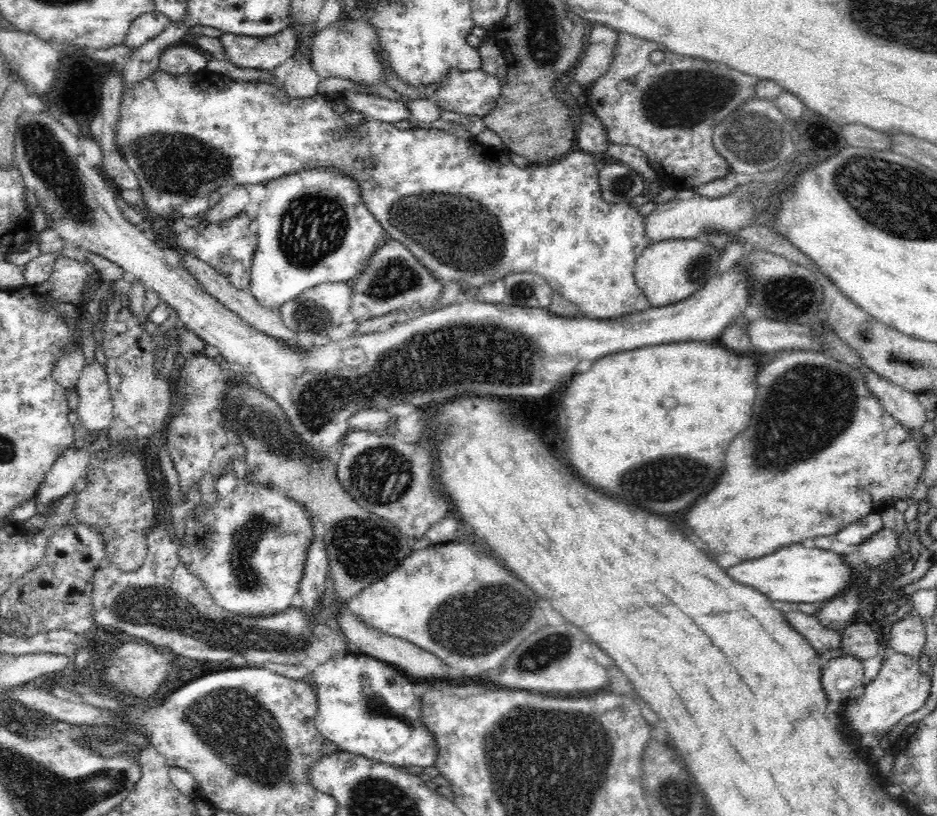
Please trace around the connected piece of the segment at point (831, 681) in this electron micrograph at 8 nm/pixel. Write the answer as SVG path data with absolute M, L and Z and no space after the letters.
M846 655L835 657L821 668L822 686L829 702L846 700L850 690L864 680L864 665L858 657Z

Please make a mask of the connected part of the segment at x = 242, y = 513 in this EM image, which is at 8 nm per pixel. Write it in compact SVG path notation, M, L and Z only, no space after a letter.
M247 481L227 493L219 493L217 503L198 520L193 518L194 509L188 514L185 520L185 543L180 545L176 539L180 561L202 580L216 604L229 613L252 618L282 614L291 608L292 596L298 592L306 551L316 531L311 528L310 514L306 515L307 507L298 507L291 501L290 494L282 497L273 487L272 484L252 484Z

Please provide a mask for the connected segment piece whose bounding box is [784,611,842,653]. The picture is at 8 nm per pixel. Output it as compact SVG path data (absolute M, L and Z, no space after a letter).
M786 612L784 617L790 627L798 632L819 653L836 650L842 645L842 631L828 630L816 616L808 616L802 612Z

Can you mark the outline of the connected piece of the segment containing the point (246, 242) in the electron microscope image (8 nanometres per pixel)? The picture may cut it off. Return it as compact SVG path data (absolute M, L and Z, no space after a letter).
M244 212L238 216L226 218L222 222L212 222L210 224L203 219L198 226L187 228L182 233L174 233L174 246L181 252L188 251L199 260L206 262L211 268L214 268L220 274L240 290L246 290L251 282L251 265L256 245L257 233L250 231L251 219Z

